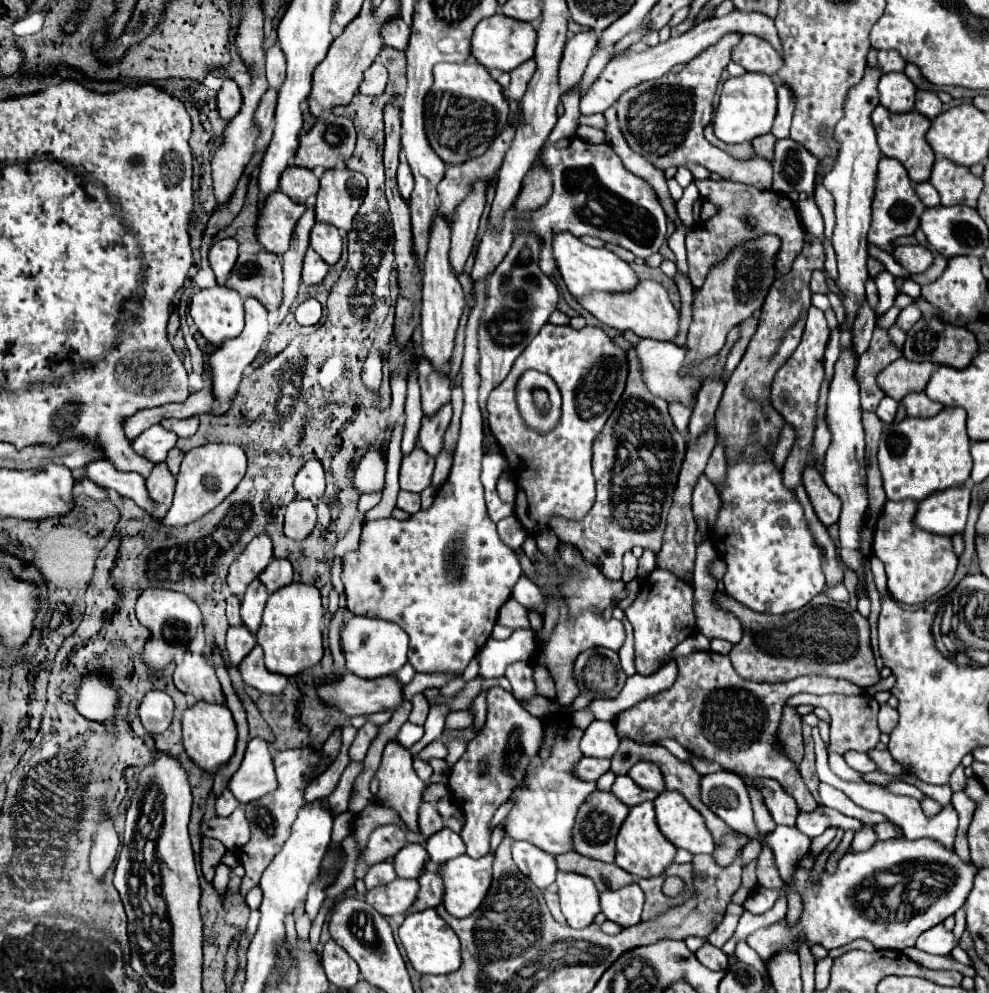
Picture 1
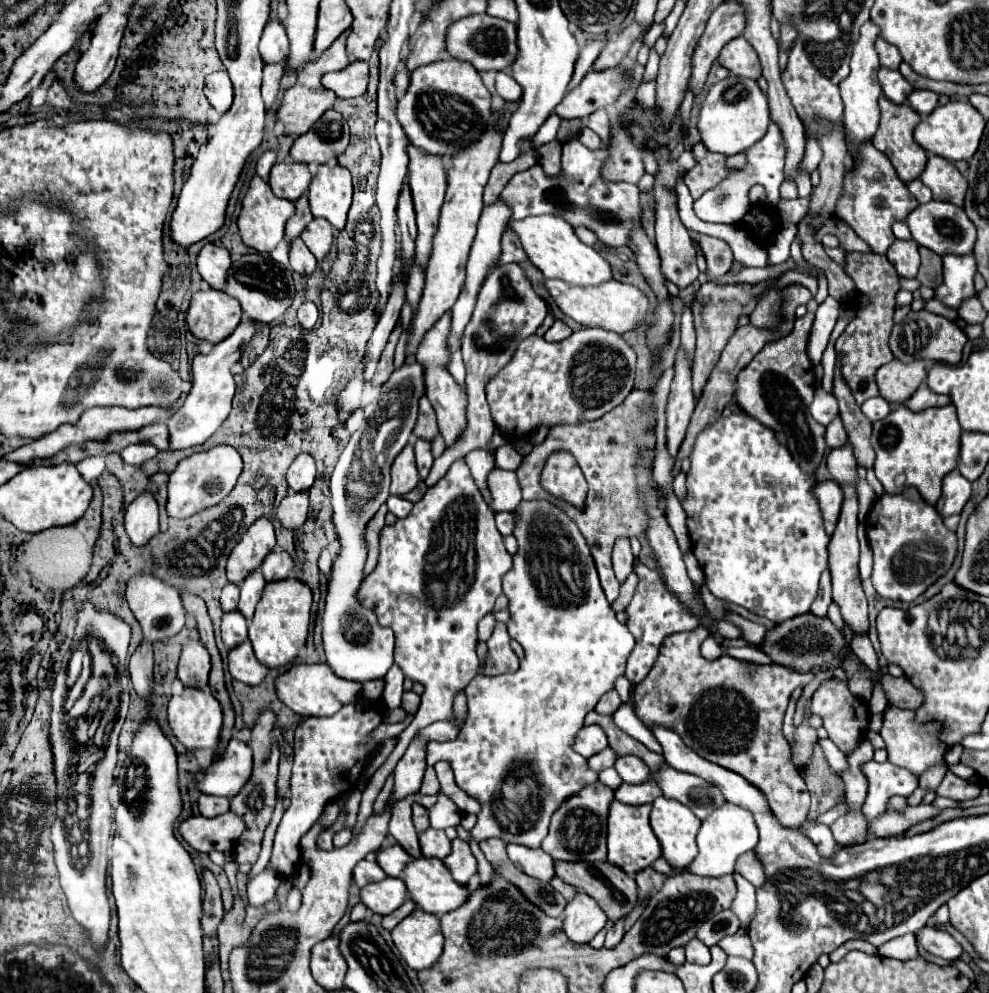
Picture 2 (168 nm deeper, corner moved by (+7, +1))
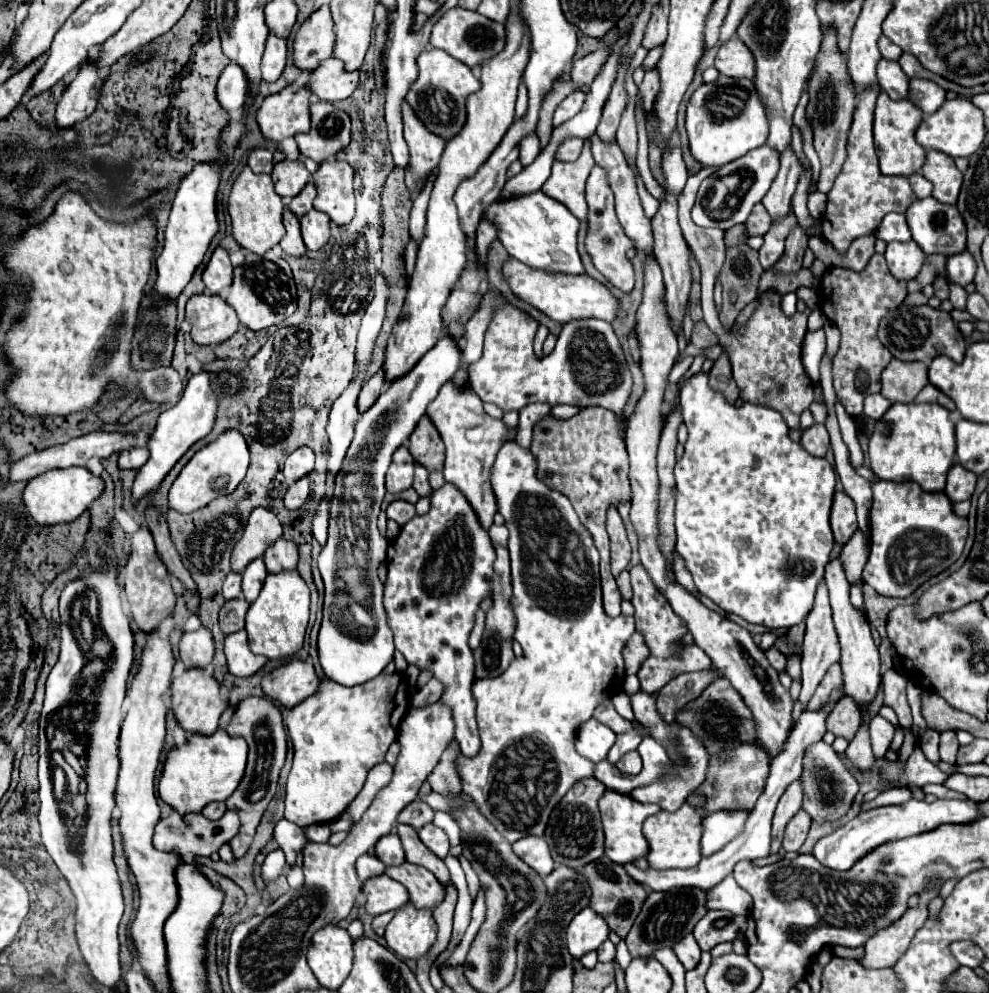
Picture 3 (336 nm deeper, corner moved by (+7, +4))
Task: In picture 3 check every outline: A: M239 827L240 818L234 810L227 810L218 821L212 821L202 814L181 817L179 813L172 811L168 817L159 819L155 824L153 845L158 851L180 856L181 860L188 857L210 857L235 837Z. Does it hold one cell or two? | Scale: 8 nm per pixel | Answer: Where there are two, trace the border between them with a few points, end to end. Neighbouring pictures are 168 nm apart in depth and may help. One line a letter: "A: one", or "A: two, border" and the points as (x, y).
A: one

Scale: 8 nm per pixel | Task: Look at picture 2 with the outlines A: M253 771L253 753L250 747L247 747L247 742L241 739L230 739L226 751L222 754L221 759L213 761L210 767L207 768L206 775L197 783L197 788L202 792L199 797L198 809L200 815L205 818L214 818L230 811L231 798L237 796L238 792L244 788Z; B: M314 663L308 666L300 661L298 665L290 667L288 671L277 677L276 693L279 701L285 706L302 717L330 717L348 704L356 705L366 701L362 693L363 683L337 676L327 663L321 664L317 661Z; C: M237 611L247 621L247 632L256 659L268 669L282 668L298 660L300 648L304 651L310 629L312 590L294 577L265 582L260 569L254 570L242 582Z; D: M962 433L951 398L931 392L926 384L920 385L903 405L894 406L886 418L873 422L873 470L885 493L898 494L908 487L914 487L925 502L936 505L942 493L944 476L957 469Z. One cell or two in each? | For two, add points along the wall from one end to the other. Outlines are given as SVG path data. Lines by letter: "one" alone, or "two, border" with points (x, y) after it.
A: two, border (202, 793), (212, 793), (230, 799)
B: one
C: two, border (267, 583), (255, 605), (253, 616), (248, 623)
D: two, border (950, 403), (926, 407), (922, 411), (912, 411), (903, 404)

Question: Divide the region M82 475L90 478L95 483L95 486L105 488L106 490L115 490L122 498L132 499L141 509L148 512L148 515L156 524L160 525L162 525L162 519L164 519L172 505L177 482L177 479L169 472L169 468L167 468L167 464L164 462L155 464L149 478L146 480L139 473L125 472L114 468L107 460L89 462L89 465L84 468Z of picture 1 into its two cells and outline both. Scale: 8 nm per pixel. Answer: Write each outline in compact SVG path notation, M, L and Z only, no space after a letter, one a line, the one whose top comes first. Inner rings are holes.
M98 460L89 462L82 475L90 478L95 486L115 490L122 498L132 499L145 512L151 508L144 478L139 473L120 471L107 460Z
M164 462L155 464L149 478L144 480L151 502L148 515L156 524L162 525L162 519L169 512L176 482L177 479L169 472L169 468L167 468L167 464Z

